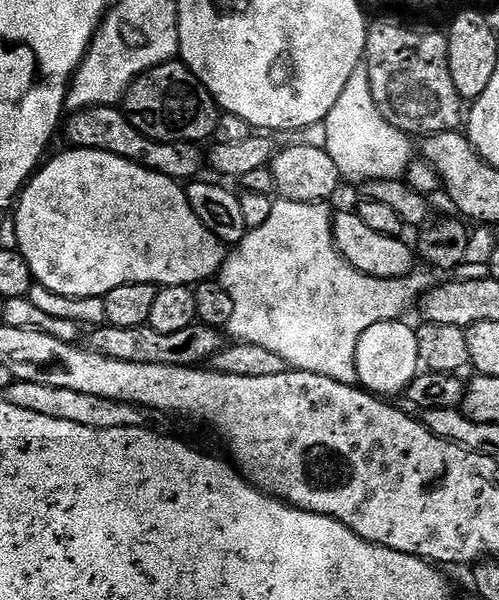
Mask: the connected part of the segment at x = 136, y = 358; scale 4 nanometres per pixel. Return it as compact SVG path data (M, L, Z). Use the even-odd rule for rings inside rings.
M202 323L186 326L175 334L162 334L149 324L142 326L96 326L91 329L92 337L86 341L91 351L118 362L136 362L142 366L182 366L194 368L211 362L214 354L226 347L226 336L221 329L211 328Z

